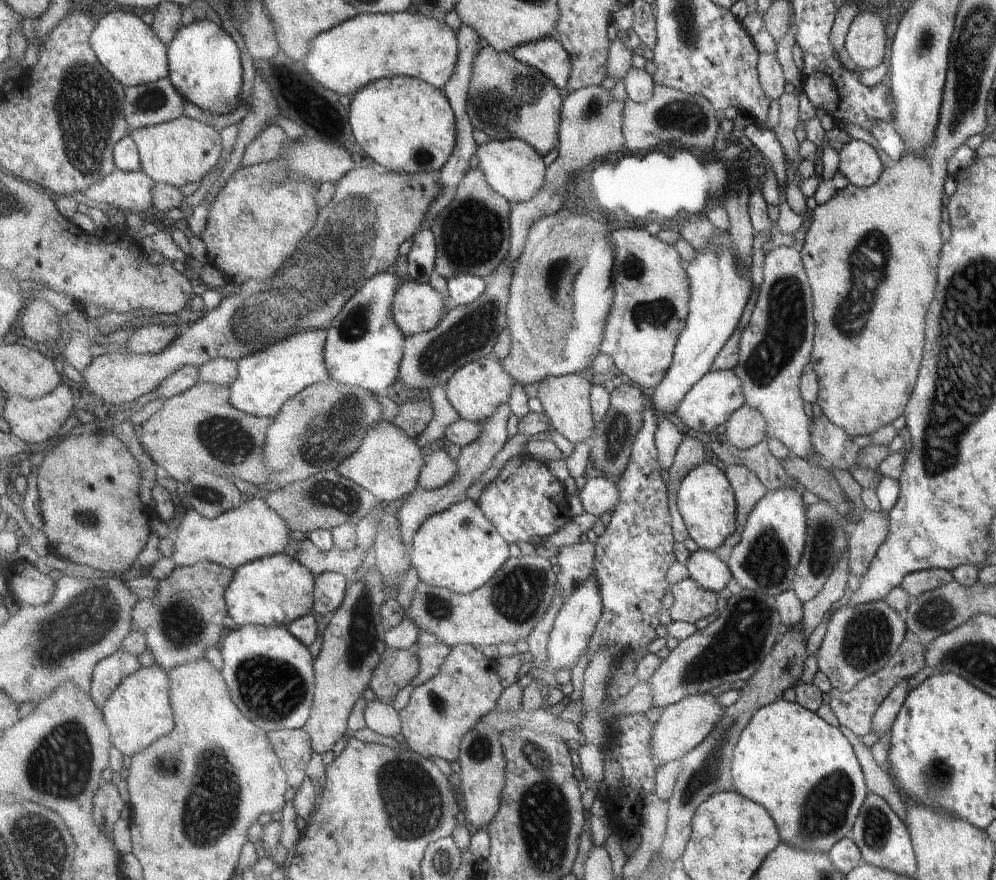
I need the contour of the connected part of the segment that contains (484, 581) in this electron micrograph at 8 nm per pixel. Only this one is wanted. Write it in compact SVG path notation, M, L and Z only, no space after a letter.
M469 499L430 518L414 540L413 564L420 578L462 595L487 586L512 559L510 544L486 517L478 502Z

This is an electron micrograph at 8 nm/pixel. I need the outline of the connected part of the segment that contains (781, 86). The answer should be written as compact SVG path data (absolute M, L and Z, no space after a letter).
M759 54L760 59L757 65L759 84L768 101L779 99L785 92L786 81L783 70L775 54Z

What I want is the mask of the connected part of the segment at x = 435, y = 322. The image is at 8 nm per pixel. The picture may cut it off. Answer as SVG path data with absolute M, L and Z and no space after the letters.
M410 279L399 289L394 313L407 336L435 330L447 313L444 296L431 283Z

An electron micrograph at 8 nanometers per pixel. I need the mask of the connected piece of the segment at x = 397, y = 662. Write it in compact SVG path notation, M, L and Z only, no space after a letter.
M389 648L374 674L371 689L377 700L394 705L398 694L419 676L421 663L414 651Z

